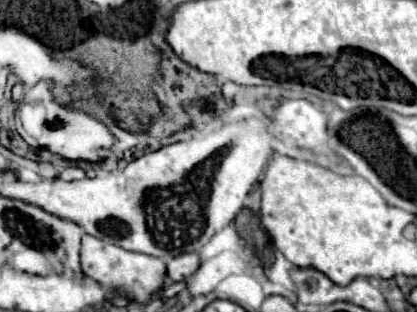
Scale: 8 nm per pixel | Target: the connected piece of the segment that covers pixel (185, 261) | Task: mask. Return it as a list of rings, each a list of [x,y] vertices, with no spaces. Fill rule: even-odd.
[[[179,254],[177,258],[167,262],[167,278],[171,282],[183,282],[197,270],[197,266],[199,266],[197,254]]]

